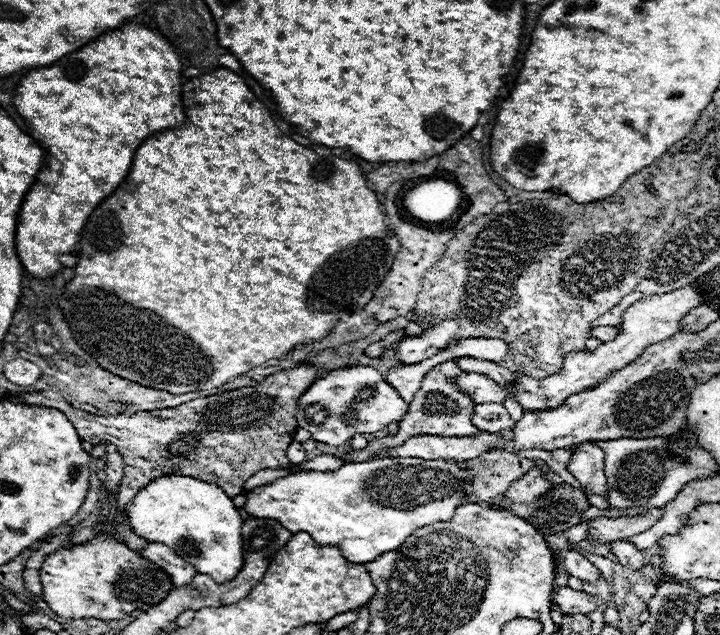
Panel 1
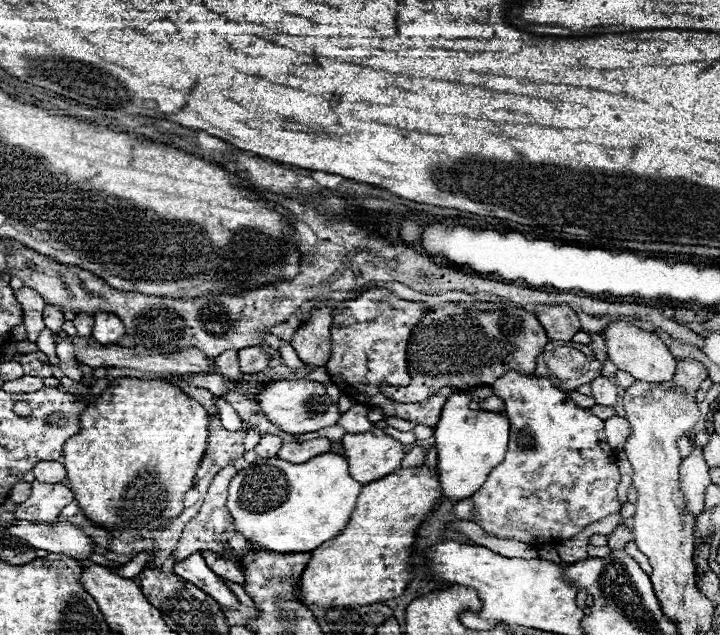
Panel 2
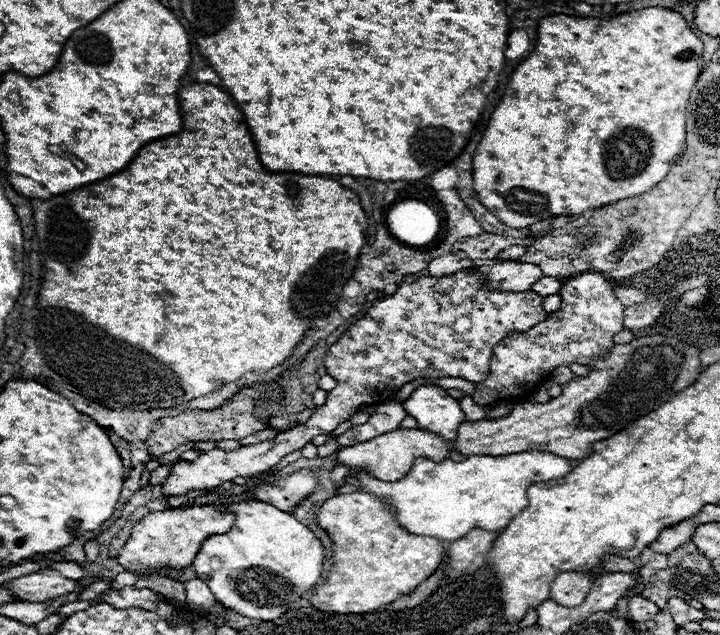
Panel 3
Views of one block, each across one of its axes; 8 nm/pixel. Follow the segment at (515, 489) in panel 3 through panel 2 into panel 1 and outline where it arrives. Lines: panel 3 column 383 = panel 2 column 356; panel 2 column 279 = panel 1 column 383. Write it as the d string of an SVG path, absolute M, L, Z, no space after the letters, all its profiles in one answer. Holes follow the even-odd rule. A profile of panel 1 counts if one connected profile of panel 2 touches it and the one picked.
M378 458L362 464L342 464L330 472L298 472L278 478L272 484L254 488L244 504L248 516L278 520L288 532L306 532L318 546L336 544L342 556L350 562L372 562L380 554L400 548L404 540L416 530L432 522L450 520L460 498L466 494L468 472L450 460L422 460L422 458Z

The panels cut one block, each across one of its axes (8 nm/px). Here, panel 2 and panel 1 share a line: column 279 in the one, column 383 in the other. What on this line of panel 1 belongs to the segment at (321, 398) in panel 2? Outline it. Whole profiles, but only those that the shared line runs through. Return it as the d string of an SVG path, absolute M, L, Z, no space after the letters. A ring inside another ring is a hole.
M346 366L338 370L326 372L322 378L318 378L298 400L298 412L296 422L298 428L308 430L316 442L324 442L330 446L340 446L348 442L354 434L372 434L388 426L390 422L400 422L404 414L408 412L406 402L398 396L398 392L378 374L372 366Z

